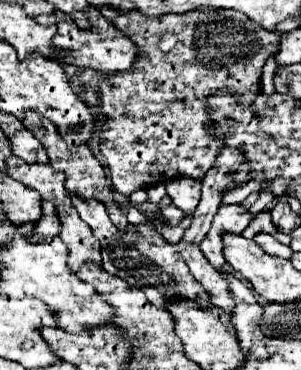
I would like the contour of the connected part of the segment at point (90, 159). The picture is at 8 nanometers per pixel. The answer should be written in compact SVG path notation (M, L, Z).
M29 112L29 114L25 116L23 124L25 124L25 128L27 128L27 130L31 130L31 132L41 140L41 144L43 144L43 146L45 146L45 150L47 150L49 162L51 162L51 164L59 164L59 168L67 174L65 188L67 188L69 192L73 192L73 194L77 194L77 192L79 192L77 196L79 196L81 200L85 200L85 202L89 202L89 200L99 200L99 202L103 202L103 204L105 204L105 208L107 208L109 218L113 220L113 224L115 224L119 230L125 230L125 228L129 226L127 216L125 216L125 212L119 208L119 204L113 200L113 190L109 188L107 176L105 176L105 172L103 172L103 166L101 166L101 164L99 164L99 160L93 156L93 152L91 152L87 146L81 146L81 150L71 152L71 150L65 146L63 138L57 134L55 126L53 126L51 122L45 122L43 118L39 120L39 116L37 116L37 114L33 114L33 112Z

